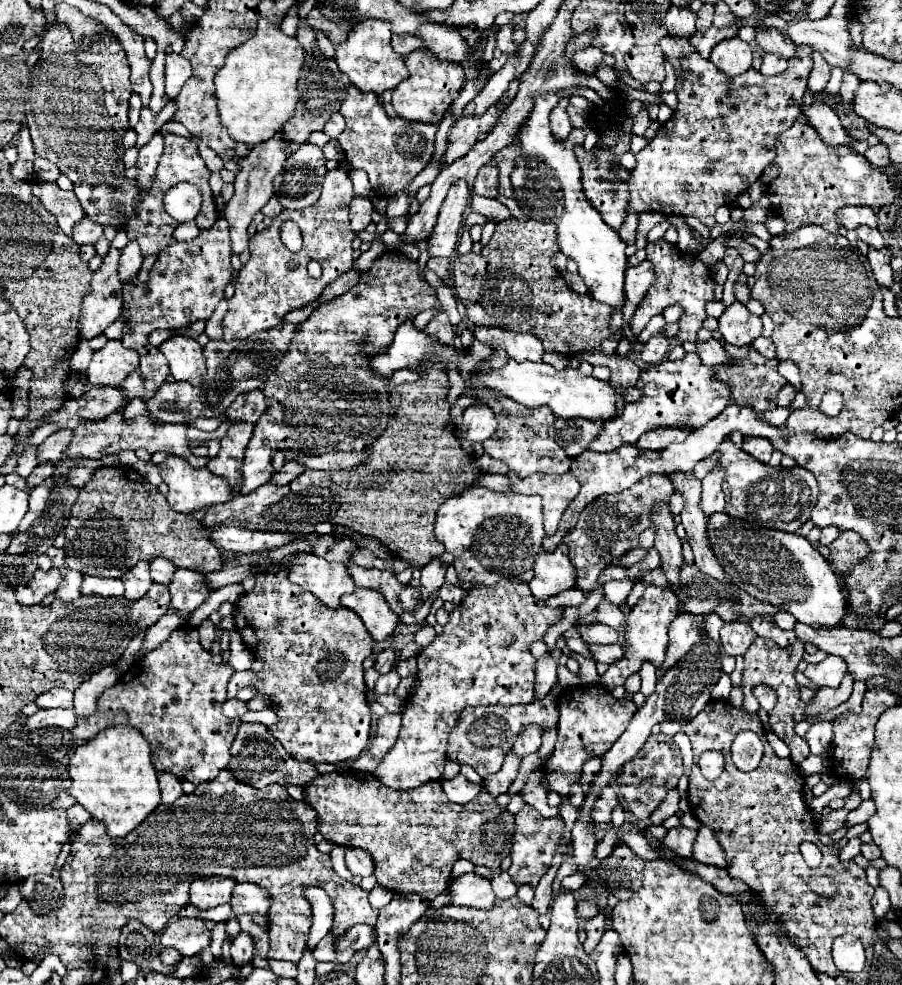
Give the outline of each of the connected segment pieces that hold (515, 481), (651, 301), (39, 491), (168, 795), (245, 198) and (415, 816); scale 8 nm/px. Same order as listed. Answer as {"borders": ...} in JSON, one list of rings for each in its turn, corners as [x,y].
{"borders":[[[[510,471],[506,477],[510,480],[510,491],[522,495],[540,495],[544,505],[544,527],[546,535],[552,535],[558,529],[562,511],[580,491],[580,483],[572,473],[564,475],[544,475],[536,473],[520,479]]],[[[658,239],[656,243],[648,243],[646,251],[648,251],[648,259],[654,263],[654,269],[656,269],[656,283],[650,287],[644,301],[640,303],[640,309],[632,317],[632,333],[640,335],[642,329],[646,327],[646,323],[650,321],[650,317],[662,313],[664,307],[678,303],[684,307],[684,315],[678,321],[680,331],[676,337],[680,341],[696,341],[696,331],[702,327],[702,321],[706,319],[704,305],[714,299],[714,281],[712,281],[710,267],[706,263],[702,263],[698,255],[680,253],[678,247],[668,243],[666,239]]],[[[50,477],[50,479],[46,479],[42,485],[38,485],[38,487],[30,493],[30,509],[28,509],[26,517],[20,521],[20,527],[18,527],[20,533],[28,531],[28,527],[32,527],[32,523],[42,515],[44,503],[48,501],[48,491],[50,491],[52,485],[54,485],[54,479]]],[[[158,773],[160,791],[162,791],[162,803],[172,806],[172,803],[182,795],[182,781],[168,773]]],[[[282,129],[276,131],[276,135],[268,141],[262,141],[260,145],[254,145],[250,149],[250,155],[244,157],[242,161],[238,161],[238,173],[236,173],[236,181],[234,181],[234,187],[236,187],[236,193],[234,197],[224,205],[224,219],[228,221],[230,225],[230,237],[232,237],[232,253],[240,255],[244,249],[248,249],[248,235],[246,235],[246,229],[248,225],[252,223],[254,215],[264,207],[264,203],[268,203],[268,199],[274,195],[274,187],[272,187],[272,179],[276,175],[280,175],[286,159],[288,159],[288,153],[292,153],[296,149],[294,143],[286,141],[282,137]]],[[[330,773],[318,775],[304,787],[304,801],[316,809],[318,831],[324,839],[366,849],[374,857],[378,885],[394,895],[414,893],[436,899],[458,859],[498,869],[504,857],[504,839],[508,853],[514,833],[512,813],[506,813],[504,823],[500,807],[492,801],[476,799],[468,805],[456,805],[444,795],[440,781],[424,783],[412,791],[394,791],[378,783],[372,773]]]]}

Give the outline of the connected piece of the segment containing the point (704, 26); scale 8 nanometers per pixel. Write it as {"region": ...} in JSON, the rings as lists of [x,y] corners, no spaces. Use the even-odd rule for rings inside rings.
{"region":[[[710,3],[702,5],[702,9],[696,15],[698,17],[696,19],[696,27],[698,27],[700,33],[704,33],[704,31],[708,31],[708,27],[712,27],[712,15],[714,15],[714,7]]]}

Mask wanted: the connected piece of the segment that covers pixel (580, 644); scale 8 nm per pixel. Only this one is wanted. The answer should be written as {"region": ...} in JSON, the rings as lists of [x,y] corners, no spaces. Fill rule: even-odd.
{"region":[[[572,627],[572,629],[568,629],[568,631],[564,633],[564,637],[566,637],[568,647],[570,647],[574,653],[578,653],[578,655],[582,655],[582,657],[586,657],[586,659],[590,659],[590,661],[594,661],[594,663],[596,663],[596,659],[594,659],[594,657],[592,657],[592,653],[588,651],[588,643],[584,643],[584,641],[580,639],[580,633],[578,633],[578,631],[574,631],[574,627]]]}

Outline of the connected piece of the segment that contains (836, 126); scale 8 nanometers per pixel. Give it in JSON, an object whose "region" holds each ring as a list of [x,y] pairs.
{"region":[[[814,101],[812,105],[802,105],[802,113],[808,117],[808,123],[820,133],[824,143],[836,147],[836,145],[848,145],[856,153],[864,153],[868,149],[868,141],[858,141],[852,143],[846,129],[840,125],[840,119],[836,111],[824,103],[824,101]]]}

